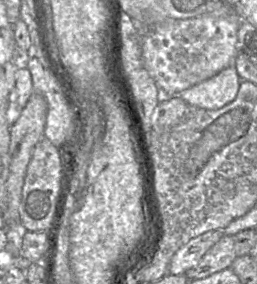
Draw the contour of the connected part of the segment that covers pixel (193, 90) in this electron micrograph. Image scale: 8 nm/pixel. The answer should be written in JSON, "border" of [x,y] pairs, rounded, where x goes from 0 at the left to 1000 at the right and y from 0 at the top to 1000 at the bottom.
{"border":[[[911,229],[681,338],[747,373],[802,387],[848,387],[918,345],[934,292],[938,278]]]}

